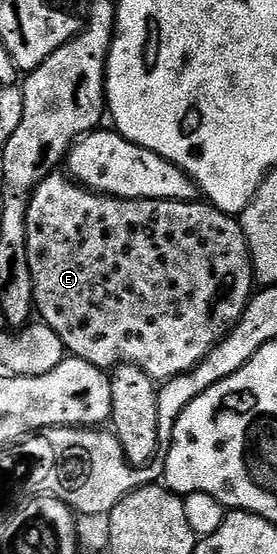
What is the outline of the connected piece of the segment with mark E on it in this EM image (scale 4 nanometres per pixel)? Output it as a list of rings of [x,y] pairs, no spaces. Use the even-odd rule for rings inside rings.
[[[60,172],[49,174],[28,198],[26,216],[26,252],[32,273],[32,301],[39,321],[49,326],[62,340],[65,351],[108,372],[118,366],[137,366],[157,384],[169,382],[174,376],[190,372],[222,339],[236,327],[248,300],[254,293],[252,258],[248,255],[246,236],[233,215],[223,214],[200,200],[171,202],[170,200],[130,200],[111,198],[108,194],[93,194]]]

